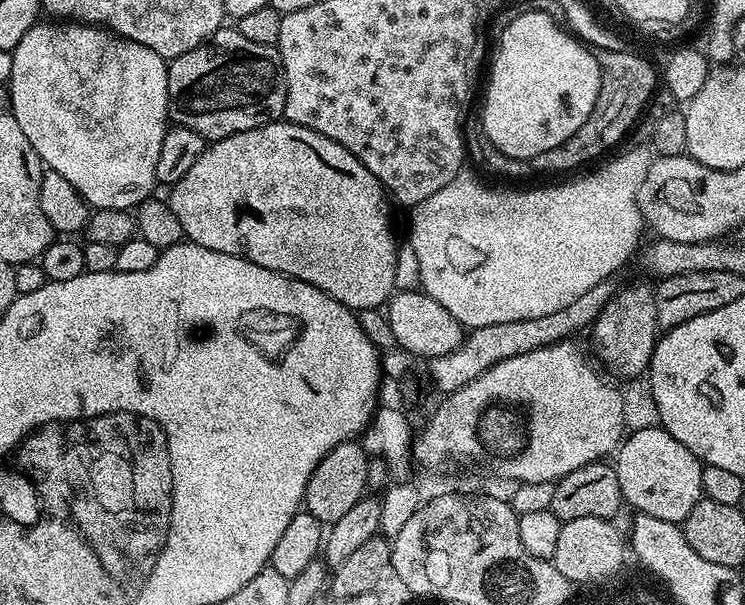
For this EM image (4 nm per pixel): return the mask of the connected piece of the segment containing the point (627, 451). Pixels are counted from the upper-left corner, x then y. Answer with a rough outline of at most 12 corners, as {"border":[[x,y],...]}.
{"border":[[664,428],[614,456],[625,505],[683,525],[704,496],[702,461]]}

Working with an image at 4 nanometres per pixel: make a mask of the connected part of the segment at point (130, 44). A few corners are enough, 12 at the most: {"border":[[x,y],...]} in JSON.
{"border":[[33,24],[12,117],[93,209],[151,197],[168,65]]}

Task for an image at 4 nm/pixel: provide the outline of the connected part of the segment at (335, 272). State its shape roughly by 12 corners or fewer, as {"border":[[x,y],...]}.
{"border":[[277,122],[213,140],[177,229],[347,308],[387,305],[384,187]]}

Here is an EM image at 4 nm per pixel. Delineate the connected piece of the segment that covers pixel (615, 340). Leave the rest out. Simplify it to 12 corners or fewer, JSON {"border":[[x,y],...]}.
{"border":[[653,285],[621,287],[590,329],[613,377],[643,377],[658,339]]}

